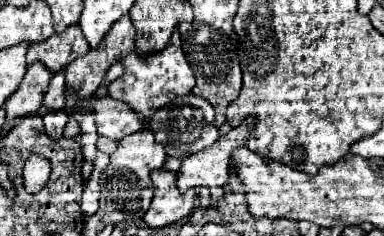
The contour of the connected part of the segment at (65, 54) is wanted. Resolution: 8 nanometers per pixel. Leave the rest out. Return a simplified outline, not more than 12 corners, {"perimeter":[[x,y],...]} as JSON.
{"perimeter":[[79,23],[31,43],[27,63],[53,73],[89,51]]}

